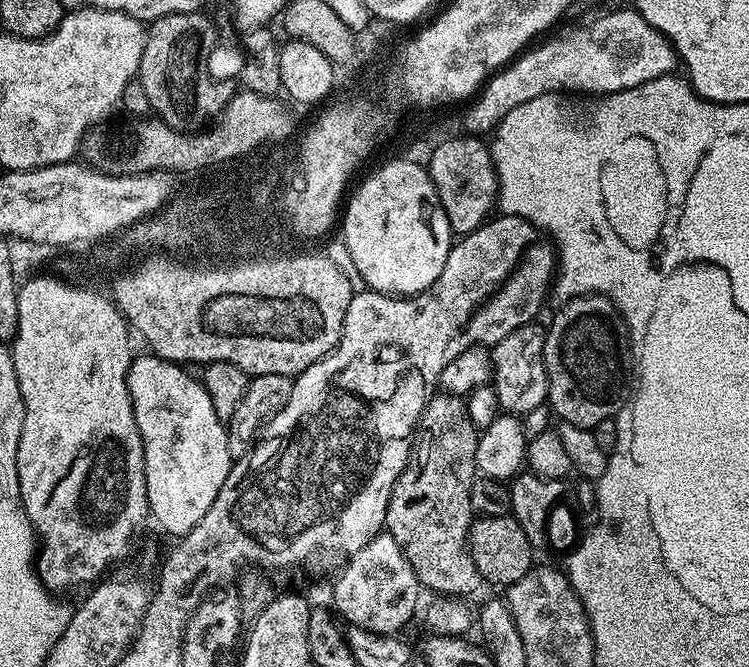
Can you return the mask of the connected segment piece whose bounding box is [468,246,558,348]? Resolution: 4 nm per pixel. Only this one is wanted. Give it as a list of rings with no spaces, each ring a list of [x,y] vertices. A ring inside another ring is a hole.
[[[534,246],[530,250],[528,260],[524,266],[518,270],[518,274],[510,280],[510,284],[504,288],[504,292],[484,310],[480,312],[474,322],[468,328],[468,345],[493,346],[500,339],[506,338],[514,330],[518,330],[524,324],[533,323],[540,312],[540,307],[544,304],[544,299],[550,296],[550,289],[554,284],[554,273],[558,268],[558,254],[550,254],[550,249],[554,246]],[[478,326],[478,328],[476,328]],[[474,332],[474,334],[470,334]]]

